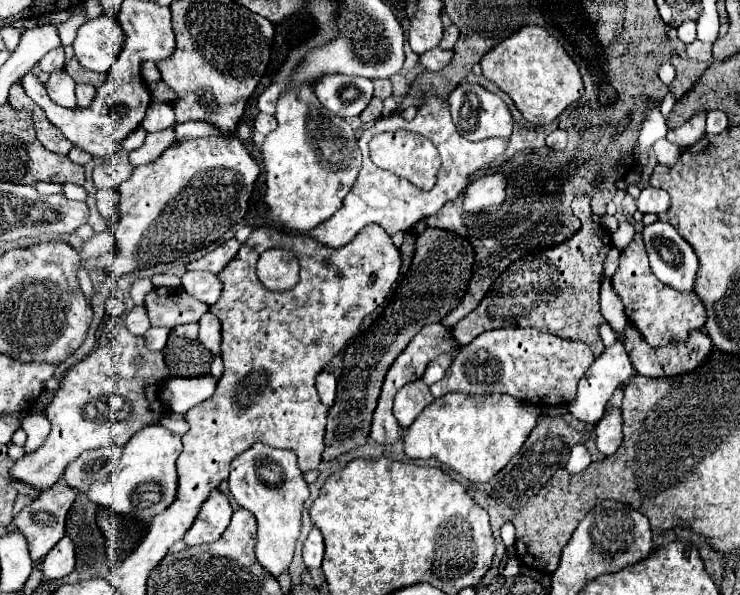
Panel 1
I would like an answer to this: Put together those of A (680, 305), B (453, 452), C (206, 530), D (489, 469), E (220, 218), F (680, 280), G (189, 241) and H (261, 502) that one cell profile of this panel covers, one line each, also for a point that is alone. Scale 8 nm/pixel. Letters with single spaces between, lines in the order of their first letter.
A
B D
C
E G
F
H

